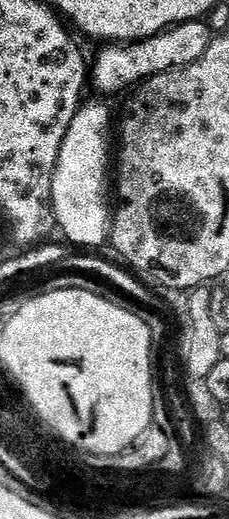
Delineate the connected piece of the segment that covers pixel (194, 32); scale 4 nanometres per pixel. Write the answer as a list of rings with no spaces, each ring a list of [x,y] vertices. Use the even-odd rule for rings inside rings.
[[[191,20],[189,24],[177,24],[159,36],[137,42],[110,42],[98,52],[98,57],[92,60],[92,84],[99,88],[106,96],[114,96],[125,88],[133,89],[141,85],[142,81],[150,77],[167,72],[173,68],[183,68],[204,50],[208,50],[212,39],[212,32],[205,28],[202,20]],[[134,84],[134,85],[133,85]]]

